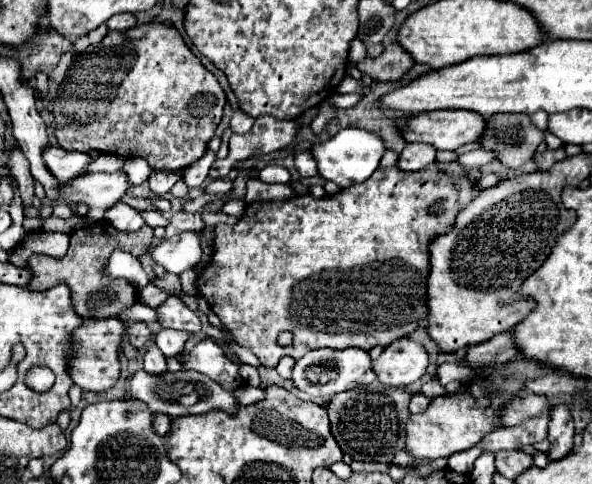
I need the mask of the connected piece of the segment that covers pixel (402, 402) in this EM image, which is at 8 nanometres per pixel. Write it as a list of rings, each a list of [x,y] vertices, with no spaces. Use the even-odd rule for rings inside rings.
[[[357,387],[335,395],[327,405],[331,433],[343,453],[365,463],[391,463],[393,455],[405,447],[405,421],[409,419],[411,389],[367,389]]]

